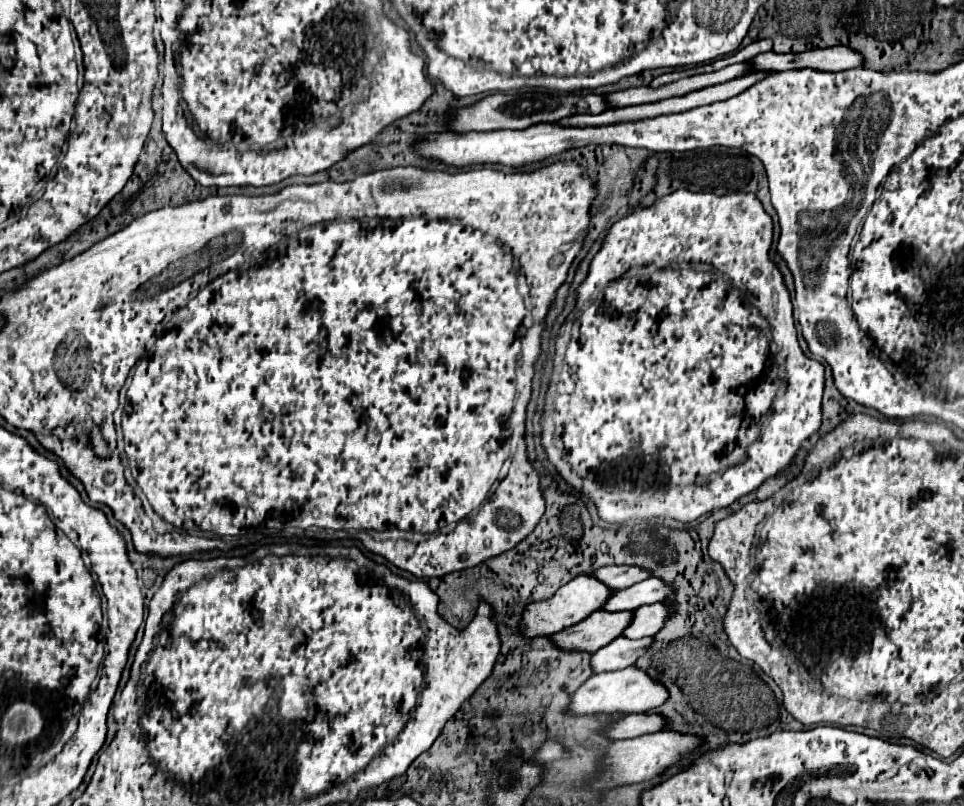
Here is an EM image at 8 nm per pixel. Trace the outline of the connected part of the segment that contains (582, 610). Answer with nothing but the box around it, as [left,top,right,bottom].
[523,574,613,636]

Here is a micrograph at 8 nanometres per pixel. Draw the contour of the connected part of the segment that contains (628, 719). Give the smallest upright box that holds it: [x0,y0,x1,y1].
[607,714,669,740]

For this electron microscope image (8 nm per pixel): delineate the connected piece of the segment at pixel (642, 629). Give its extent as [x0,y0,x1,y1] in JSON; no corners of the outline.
[623,602,675,638]

